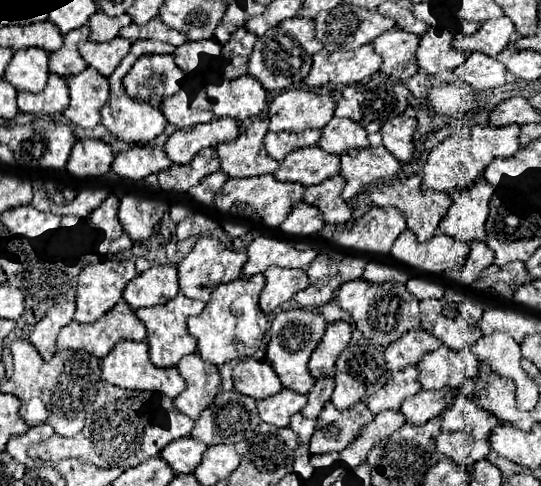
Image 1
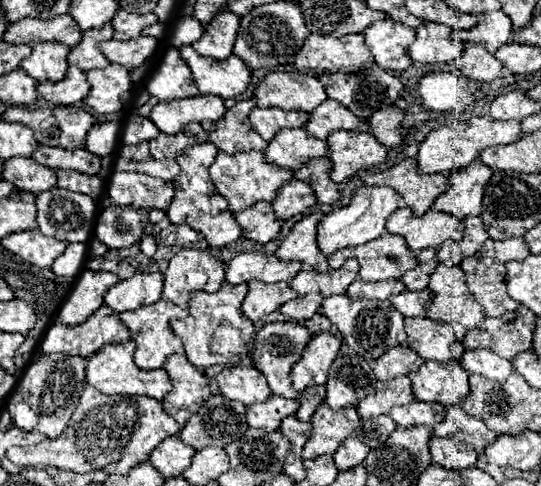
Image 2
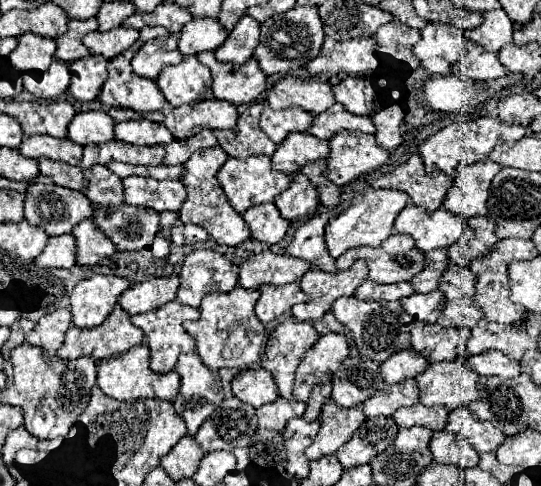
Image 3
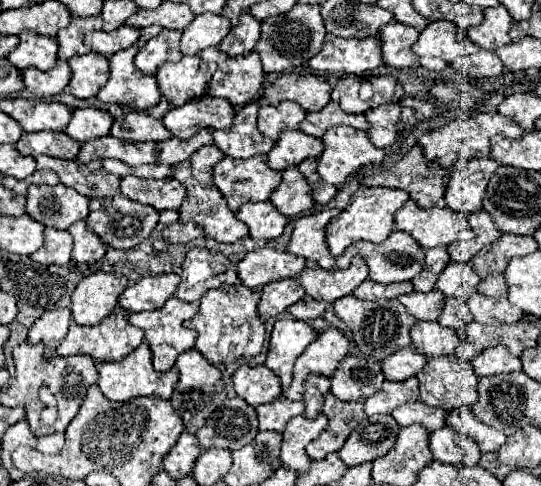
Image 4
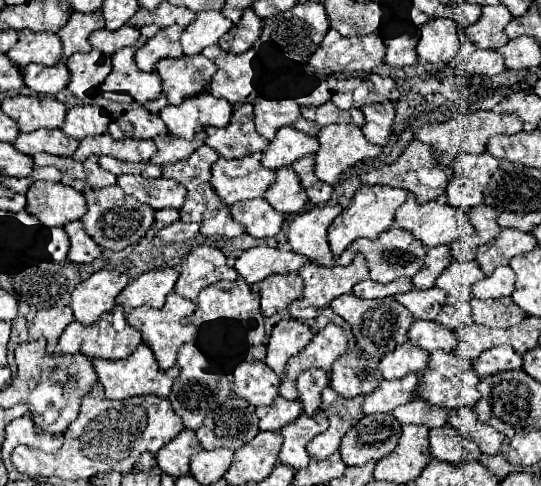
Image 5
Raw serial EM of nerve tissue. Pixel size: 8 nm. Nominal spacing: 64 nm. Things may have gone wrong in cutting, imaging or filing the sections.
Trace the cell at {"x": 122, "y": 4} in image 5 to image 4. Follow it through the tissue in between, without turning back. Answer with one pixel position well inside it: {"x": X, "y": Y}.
{"x": 115, "y": 12}

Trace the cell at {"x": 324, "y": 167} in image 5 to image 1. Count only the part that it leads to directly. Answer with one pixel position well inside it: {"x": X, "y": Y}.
{"x": 360, "y": 167}

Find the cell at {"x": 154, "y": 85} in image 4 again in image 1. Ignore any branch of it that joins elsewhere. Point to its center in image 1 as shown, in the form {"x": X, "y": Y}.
{"x": 129, "y": 120}

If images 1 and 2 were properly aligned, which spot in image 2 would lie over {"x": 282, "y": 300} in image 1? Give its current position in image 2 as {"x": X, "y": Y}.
{"x": 267, "y": 313}

